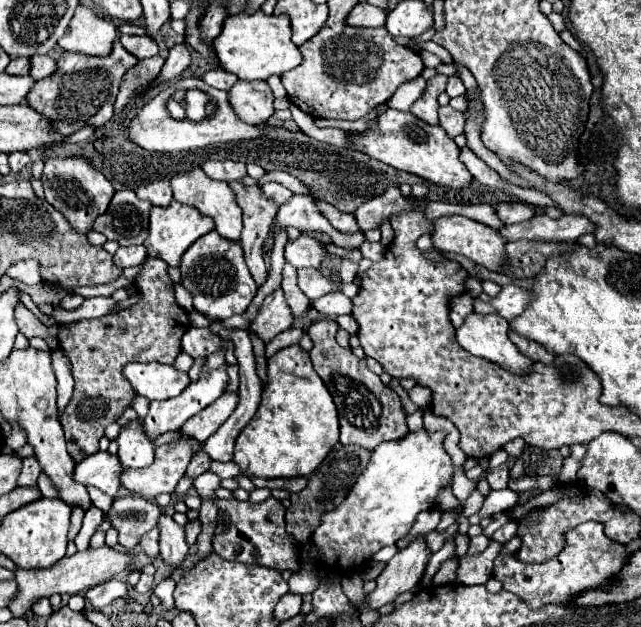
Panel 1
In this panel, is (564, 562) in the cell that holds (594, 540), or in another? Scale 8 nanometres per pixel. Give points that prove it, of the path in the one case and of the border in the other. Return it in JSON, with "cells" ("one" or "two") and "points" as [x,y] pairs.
{"cells":"one","points":[[579,548]]}

